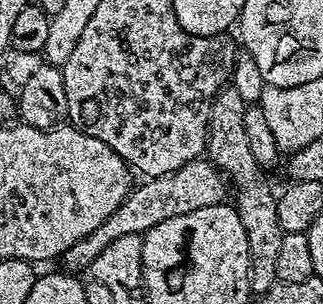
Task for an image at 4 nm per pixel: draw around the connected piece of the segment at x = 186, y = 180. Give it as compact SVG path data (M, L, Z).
M195 158L189 164L181 164L181 168L177 168L177 172L169 172L165 176L156 178L147 178L140 186L138 183L132 189L117 208L117 212L113 212L109 216L109 220L105 220L105 224L101 224L101 228L93 228L93 232L89 232L89 236L77 240L77 244L73 244L73 248L64 252L61 259L62 269L69 274L82 275L82 270L83 273L90 271L93 260L97 260L97 256L101 256L101 252L105 252L105 248L109 248L109 244L113 244L113 240L130 234L142 236L149 232L149 228L161 224L161 220L169 220L173 216L185 216L185 212L197 212L197 208L220 205L226 199L223 198L226 194L228 197L229 186L223 175L210 160L203 158Z

